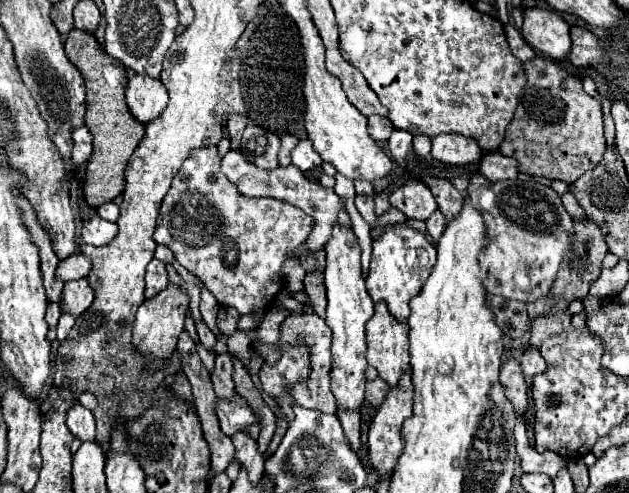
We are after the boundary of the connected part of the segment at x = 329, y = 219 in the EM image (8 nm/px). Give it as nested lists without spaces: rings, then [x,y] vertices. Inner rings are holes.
[[[228,151],[222,157],[220,171],[234,183],[234,187],[238,189],[238,193],[242,193],[246,197],[272,197],[272,199],[280,199],[280,201],[286,201],[290,205],[300,207],[304,213],[308,213],[308,215],[312,215],[316,219],[316,225],[314,225],[312,233],[308,235],[308,239],[304,241],[304,245],[294,251],[294,255],[292,255],[294,261],[298,261],[304,253],[316,253],[316,251],[320,251],[320,247],[330,239],[330,229],[332,229],[332,223],[338,217],[338,209],[344,209],[344,201],[332,189],[324,189],[318,183],[308,181],[302,175],[302,171],[298,167],[294,167],[294,165],[276,167],[272,171],[264,171],[264,169],[258,169],[256,165],[250,165],[242,157],[242,153]]]

